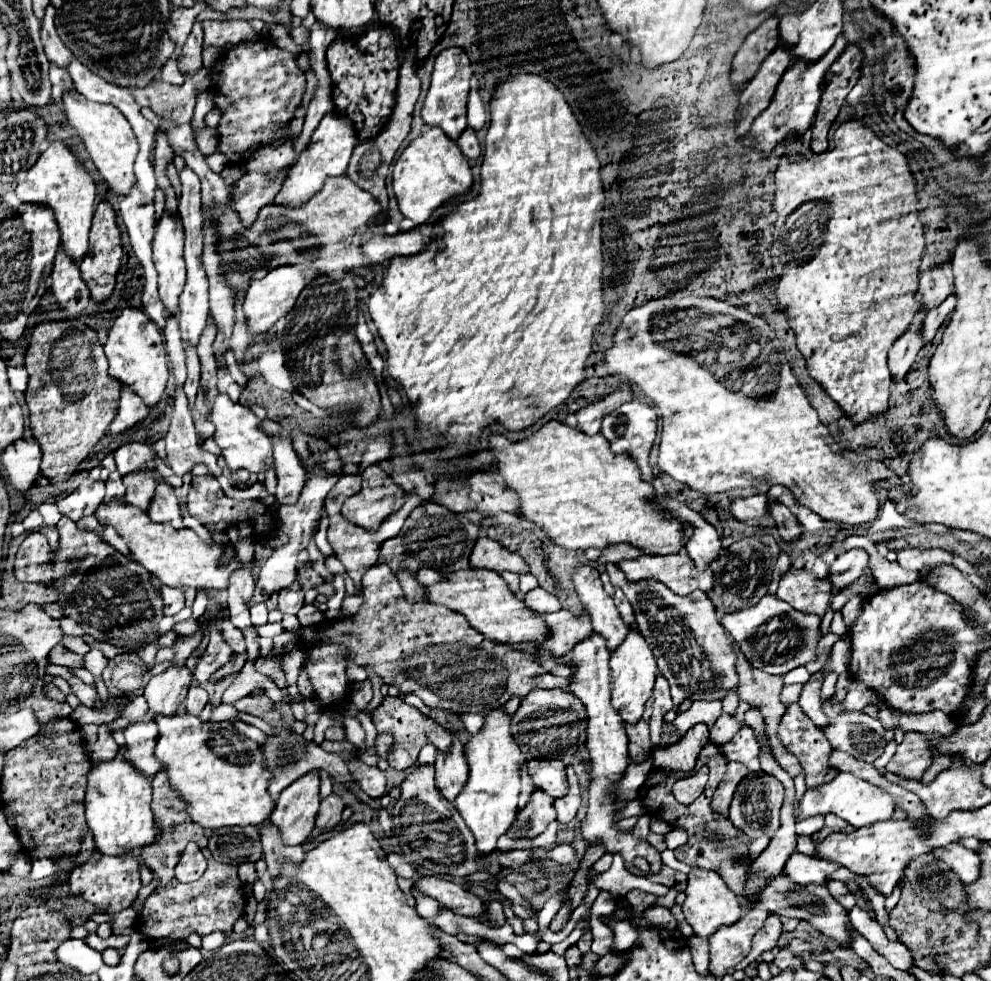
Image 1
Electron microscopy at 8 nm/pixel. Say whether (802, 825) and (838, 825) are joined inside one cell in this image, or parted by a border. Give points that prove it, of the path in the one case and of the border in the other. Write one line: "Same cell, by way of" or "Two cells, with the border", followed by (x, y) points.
Two cells, with the border (811, 837), (813, 834), (815, 834), (815, 832), (819, 832), (819, 830), (821, 830), (821, 828), (823, 827), (825, 815)

